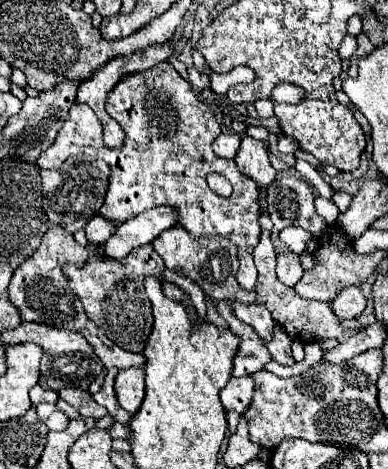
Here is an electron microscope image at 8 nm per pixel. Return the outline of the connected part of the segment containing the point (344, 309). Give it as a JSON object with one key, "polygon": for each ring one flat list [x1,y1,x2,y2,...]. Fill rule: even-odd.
{"polygon":[[345,287,345,291,333,299,331,307,339,319,355,319,365,309,365,295,359,287]]}

